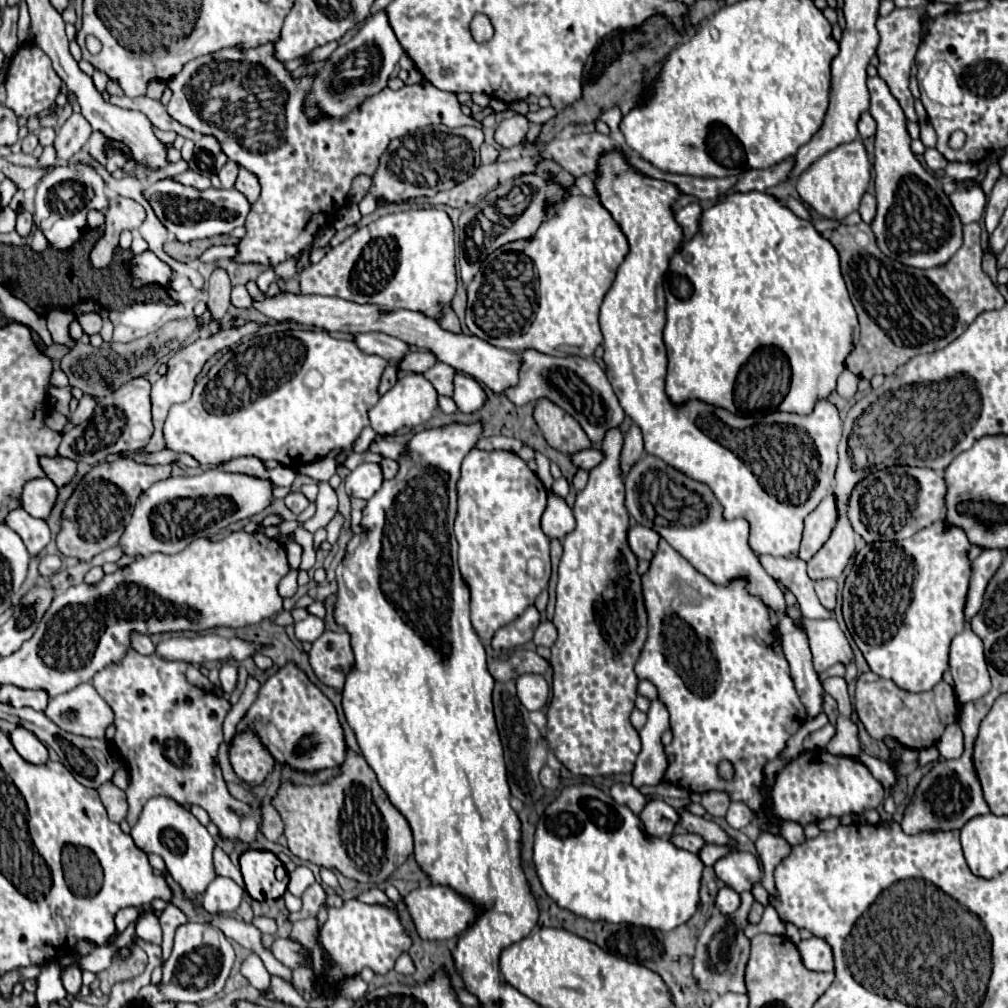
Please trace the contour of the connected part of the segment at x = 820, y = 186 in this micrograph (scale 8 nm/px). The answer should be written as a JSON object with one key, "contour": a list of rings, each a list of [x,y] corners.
{"contour":[[[855,139],[851,143],[843,143],[835,147],[833,151],[825,153],[821,159],[817,159],[805,173],[801,173],[795,179],[797,193],[801,199],[819,215],[827,219],[843,219],[849,213],[859,209],[859,201],[863,193],[867,191],[871,181],[871,163],[861,139]]]}

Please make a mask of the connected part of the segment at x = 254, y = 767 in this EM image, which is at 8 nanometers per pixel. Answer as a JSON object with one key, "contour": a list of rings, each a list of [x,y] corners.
{"contour":[[[251,729],[235,735],[229,747],[229,759],[237,777],[249,785],[261,785],[275,767],[273,755]]]}

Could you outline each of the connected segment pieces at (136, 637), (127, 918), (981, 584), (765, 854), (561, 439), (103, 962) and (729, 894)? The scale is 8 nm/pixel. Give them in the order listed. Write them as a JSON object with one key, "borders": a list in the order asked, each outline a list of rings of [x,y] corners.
{"borders":[[[[133,633],[133,637],[129,637],[129,641],[131,641],[131,647],[135,651],[139,651],[141,655],[153,655],[153,651],[155,651],[155,645],[143,633]]],[[[144,905],[140,908],[126,907],[119,910],[115,916],[115,924],[116,924],[118,933],[109,939],[109,943],[113,944],[114,942],[116,942],[119,936],[127,928],[127,926],[131,923],[134,923],[137,920],[137,916],[142,911],[148,911],[148,905]]],[[[985,549],[973,563],[971,563],[971,581],[969,581],[969,597],[965,603],[965,621],[971,621],[979,609],[981,609],[981,601],[985,595],[985,589],[993,577],[993,573],[997,573],[1003,557],[1003,553],[997,549]]],[[[759,833],[757,841],[755,841],[755,847],[757,847],[759,859],[763,863],[763,887],[767,889],[767,893],[771,897],[777,897],[775,883],[773,883],[773,869],[789,853],[791,845],[783,837],[779,837],[779,835]]],[[[545,397],[535,403],[533,419],[543,431],[543,437],[547,439],[547,443],[561,453],[573,455],[577,451],[591,447],[591,441],[581,429],[581,425],[559,405],[555,405]]],[[[102,947],[94,948],[88,955],[84,956],[78,961],[79,967],[82,971],[91,971],[98,973],[111,965],[112,957],[110,957],[110,950]]],[[[729,885],[721,887],[719,893],[717,893],[717,899],[715,899],[715,905],[719,907],[719,911],[723,915],[731,915],[733,911],[737,911],[737,907],[740,906],[741,897],[735,889],[731,889]]]]}

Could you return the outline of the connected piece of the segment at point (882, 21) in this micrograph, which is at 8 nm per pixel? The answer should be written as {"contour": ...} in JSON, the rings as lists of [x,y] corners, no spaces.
{"contour":[[[895,9],[887,17],[877,19],[877,31],[881,35],[881,43],[879,43],[879,49],[877,49],[879,77],[889,85],[891,93],[895,95],[899,105],[903,107],[907,119],[915,121],[915,123],[917,123],[917,113],[915,113],[915,107],[913,107],[915,99],[909,91],[909,73],[911,73],[911,65],[915,61],[915,53],[917,53],[917,47],[919,47],[919,35],[921,35],[919,15],[921,15],[919,9]]]}

